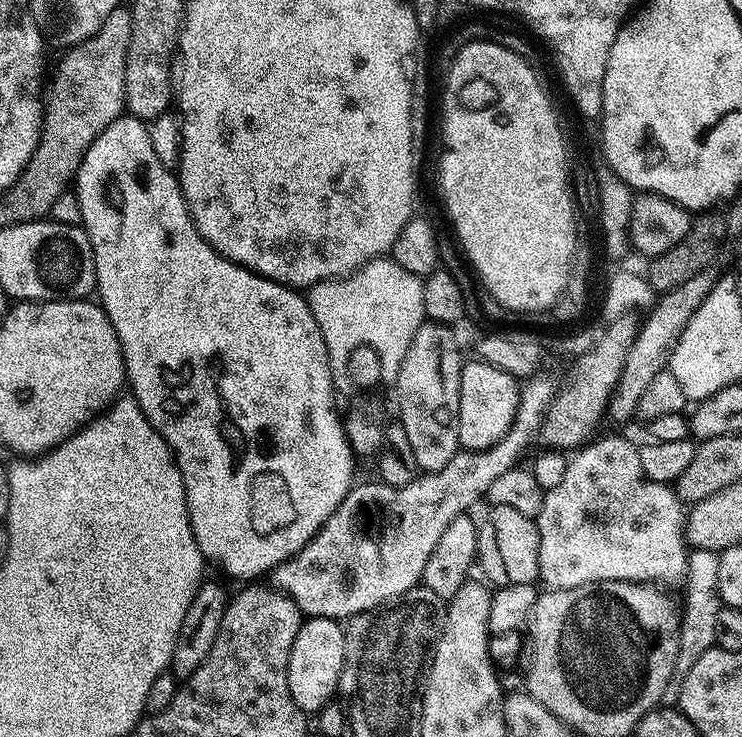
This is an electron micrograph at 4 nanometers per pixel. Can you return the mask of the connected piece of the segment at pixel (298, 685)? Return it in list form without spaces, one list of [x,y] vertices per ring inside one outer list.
[[[314,616],[301,623],[298,638],[294,638],[294,646],[290,650],[288,681],[294,702],[305,714],[319,713],[321,708],[333,703],[340,686],[345,654],[346,642],[341,621]]]

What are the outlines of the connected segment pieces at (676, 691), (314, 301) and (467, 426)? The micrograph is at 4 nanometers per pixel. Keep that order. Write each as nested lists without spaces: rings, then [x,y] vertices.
[[[692,548],[688,554],[688,575],[683,583],[684,608],[682,604],[682,619],[678,629],[680,645],[674,662],[674,674],[662,690],[660,704],[666,708],[675,708],[679,705],[682,694],[682,682],[686,674],[690,674],[694,662],[706,654],[716,644],[718,634],[718,614],[721,610],[720,595],[718,594],[718,555],[705,548]]]
[[[377,258],[363,264],[351,276],[314,284],[307,289],[306,299],[326,342],[333,389],[337,393],[353,391],[350,374],[346,373],[346,358],[350,358],[350,350],[358,346],[370,346],[378,358],[382,358],[385,378],[399,374],[411,340],[426,320],[422,306],[423,285],[421,277],[410,274],[410,270],[402,270],[395,260]]]
[[[475,358],[469,360],[461,370],[458,438],[461,449],[483,452],[497,444],[514,423],[520,401],[520,384],[517,377],[506,374],[506,370],[498,370]]]

